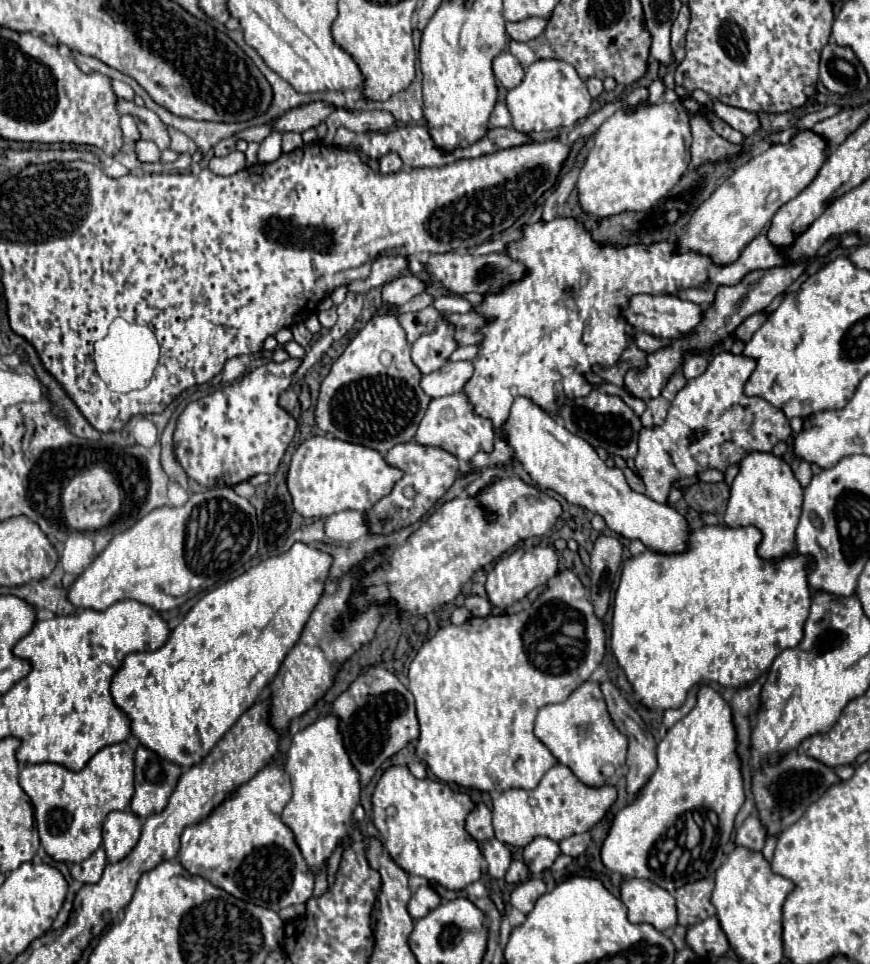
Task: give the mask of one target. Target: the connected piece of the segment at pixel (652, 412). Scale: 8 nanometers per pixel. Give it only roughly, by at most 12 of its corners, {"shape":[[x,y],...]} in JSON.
{"shape":[[648,401],[642,415],[644,427],[662,425],[666,401]]}

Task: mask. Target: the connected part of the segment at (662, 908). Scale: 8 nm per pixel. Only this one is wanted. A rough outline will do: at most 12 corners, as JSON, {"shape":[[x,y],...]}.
{"shape":[[650,879],[620,883],[630,923],[676,927],[674,897]]}

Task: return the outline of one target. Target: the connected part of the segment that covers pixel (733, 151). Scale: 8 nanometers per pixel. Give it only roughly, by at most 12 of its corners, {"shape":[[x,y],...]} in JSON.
{"shape":[[702,113],[690,115],[692,167],[742,155],[722,139]]}

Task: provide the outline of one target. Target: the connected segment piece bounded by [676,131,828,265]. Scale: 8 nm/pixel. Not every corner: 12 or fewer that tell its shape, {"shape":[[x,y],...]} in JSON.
{"shape":[[800,131],[742,163],[676,251],[734,263],[816,177],[828,143]]}

